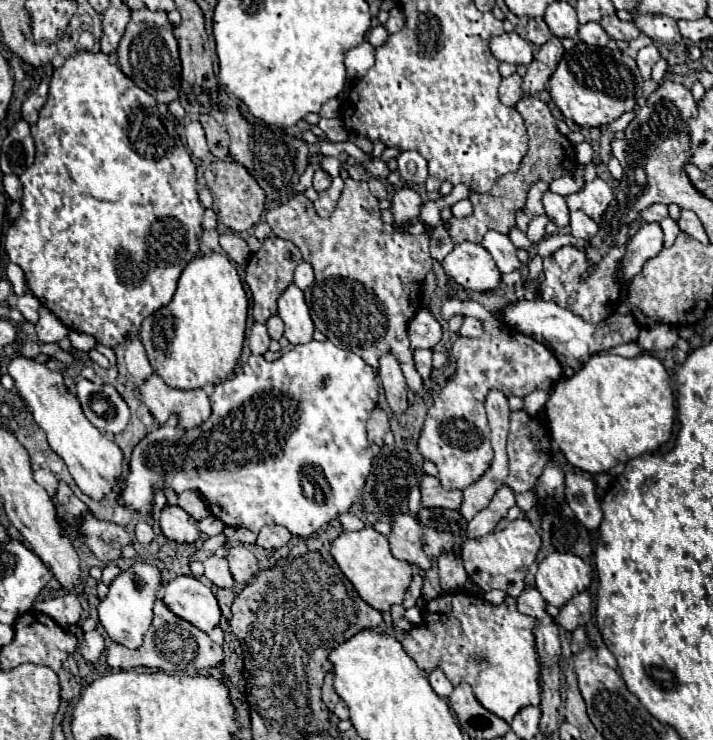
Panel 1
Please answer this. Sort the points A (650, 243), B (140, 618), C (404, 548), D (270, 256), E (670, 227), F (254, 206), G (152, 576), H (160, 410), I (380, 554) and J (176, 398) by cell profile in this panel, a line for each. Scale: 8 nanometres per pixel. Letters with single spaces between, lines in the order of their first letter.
A
B G
C
D
E
F
H J
I

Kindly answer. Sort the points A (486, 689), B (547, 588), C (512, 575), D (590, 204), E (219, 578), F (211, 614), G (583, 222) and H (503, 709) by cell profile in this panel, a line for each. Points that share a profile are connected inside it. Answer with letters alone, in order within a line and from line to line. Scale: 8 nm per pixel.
A H
B
C
D
E
F
G

